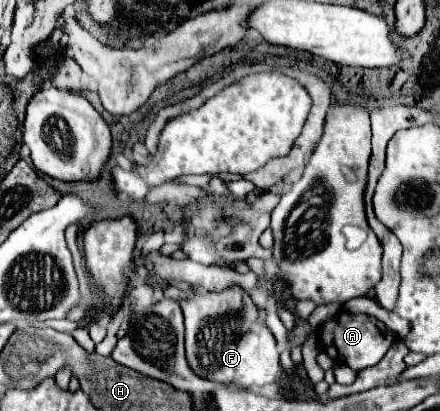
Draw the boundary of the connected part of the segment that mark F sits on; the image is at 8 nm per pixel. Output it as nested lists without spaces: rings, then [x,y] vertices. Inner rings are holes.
[[[232,286],[220,294],[198,292],[190,300],[180,302],[180,306],[186,326],[186,360],[196,376],[242,388],[276,382],[280,374],[276,340],[266,326],[256,324],[258,308],[240,286]]]

